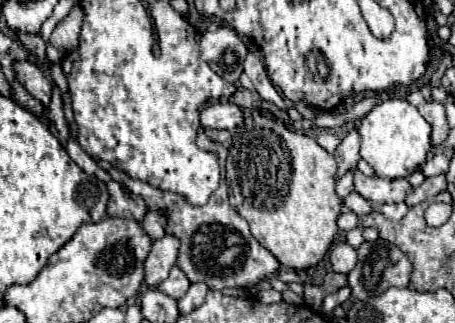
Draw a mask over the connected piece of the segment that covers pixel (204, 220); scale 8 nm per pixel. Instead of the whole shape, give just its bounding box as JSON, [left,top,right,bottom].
[110,166,280,290]

